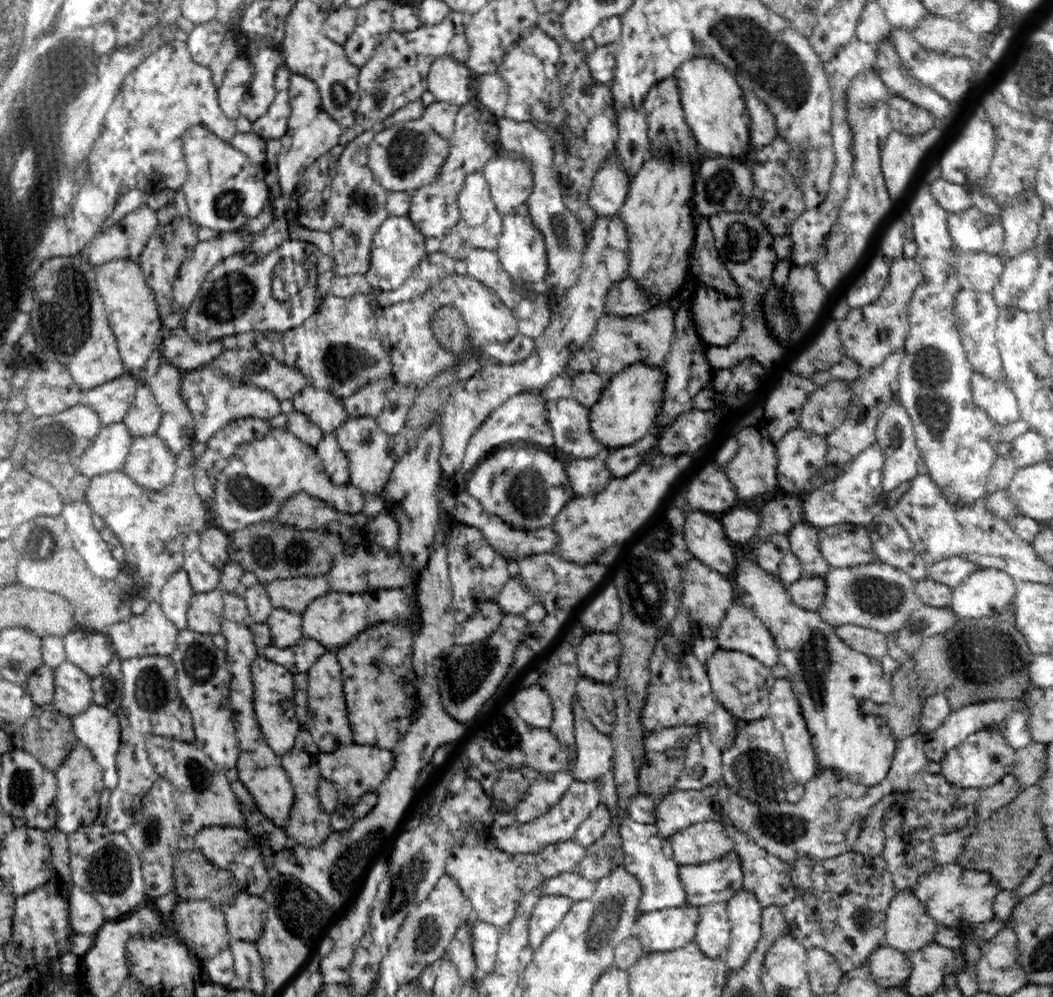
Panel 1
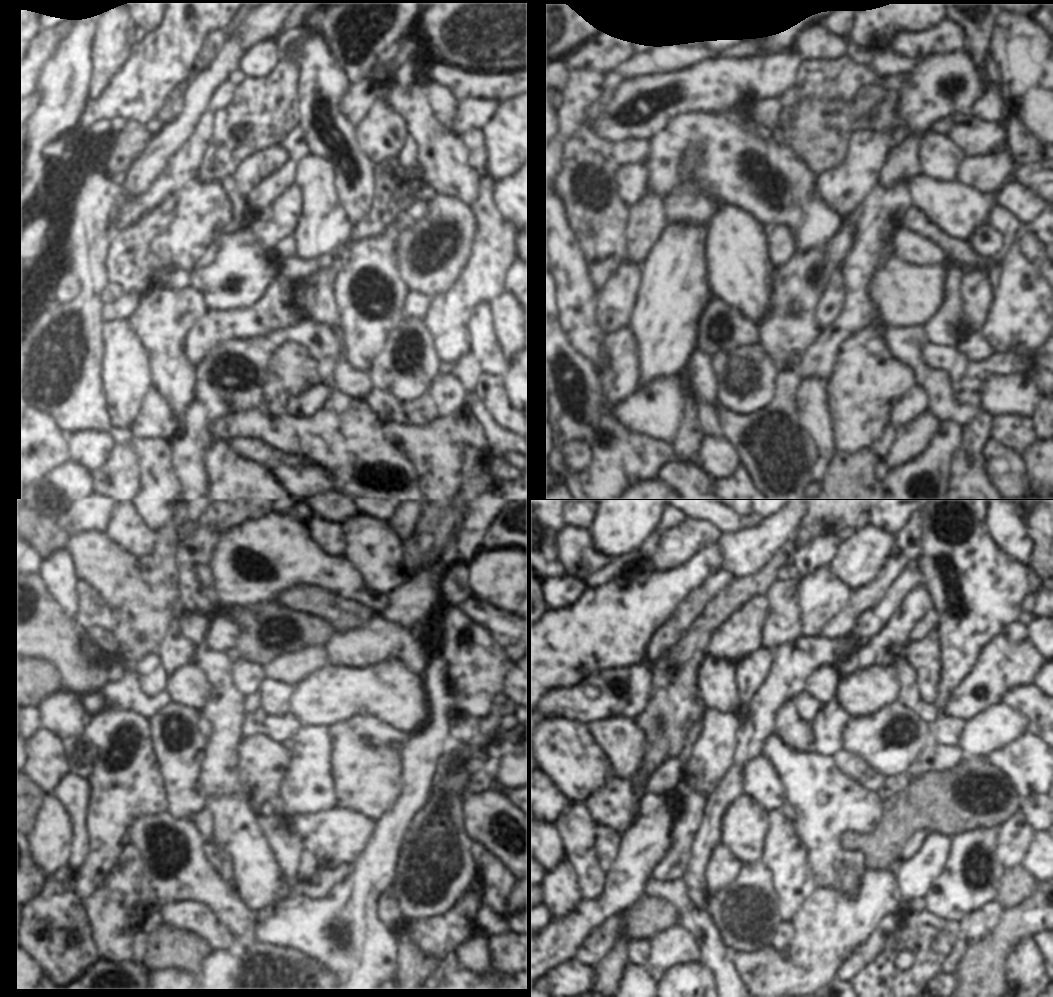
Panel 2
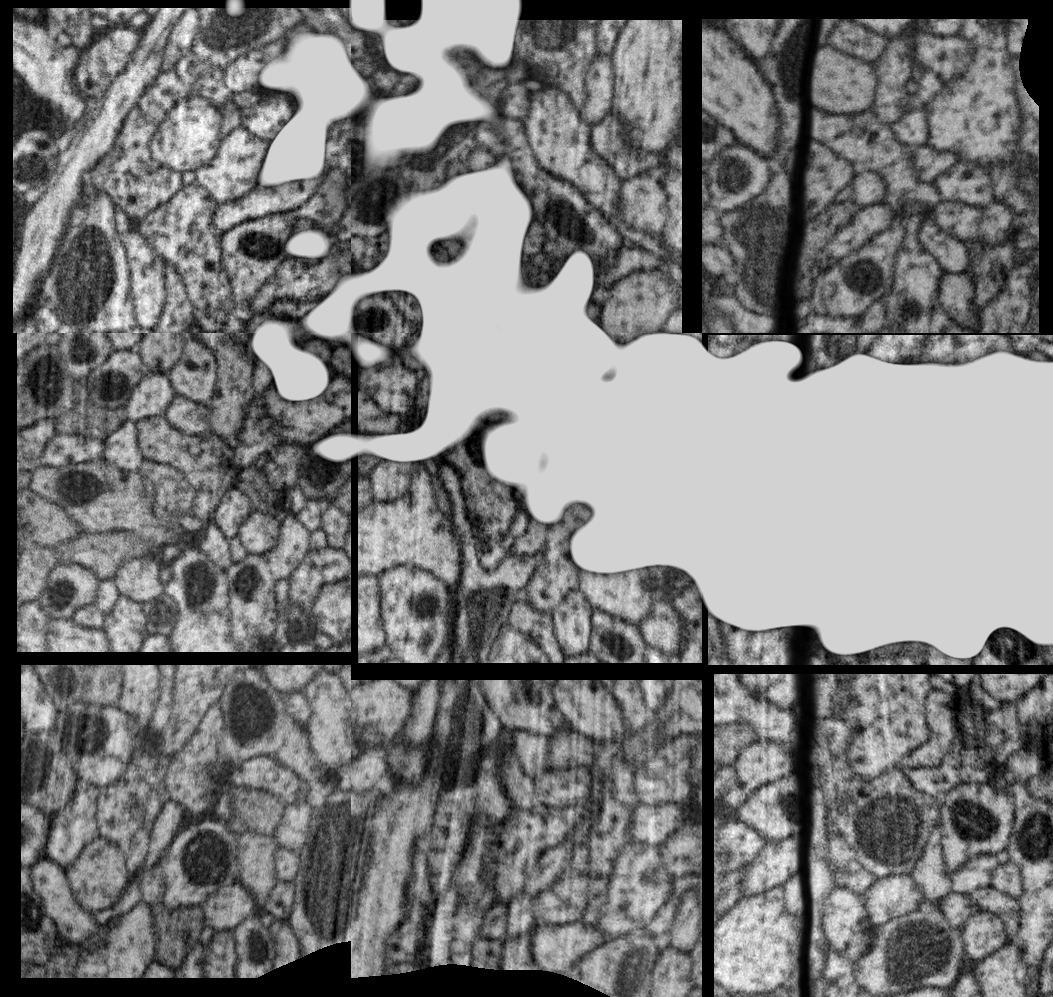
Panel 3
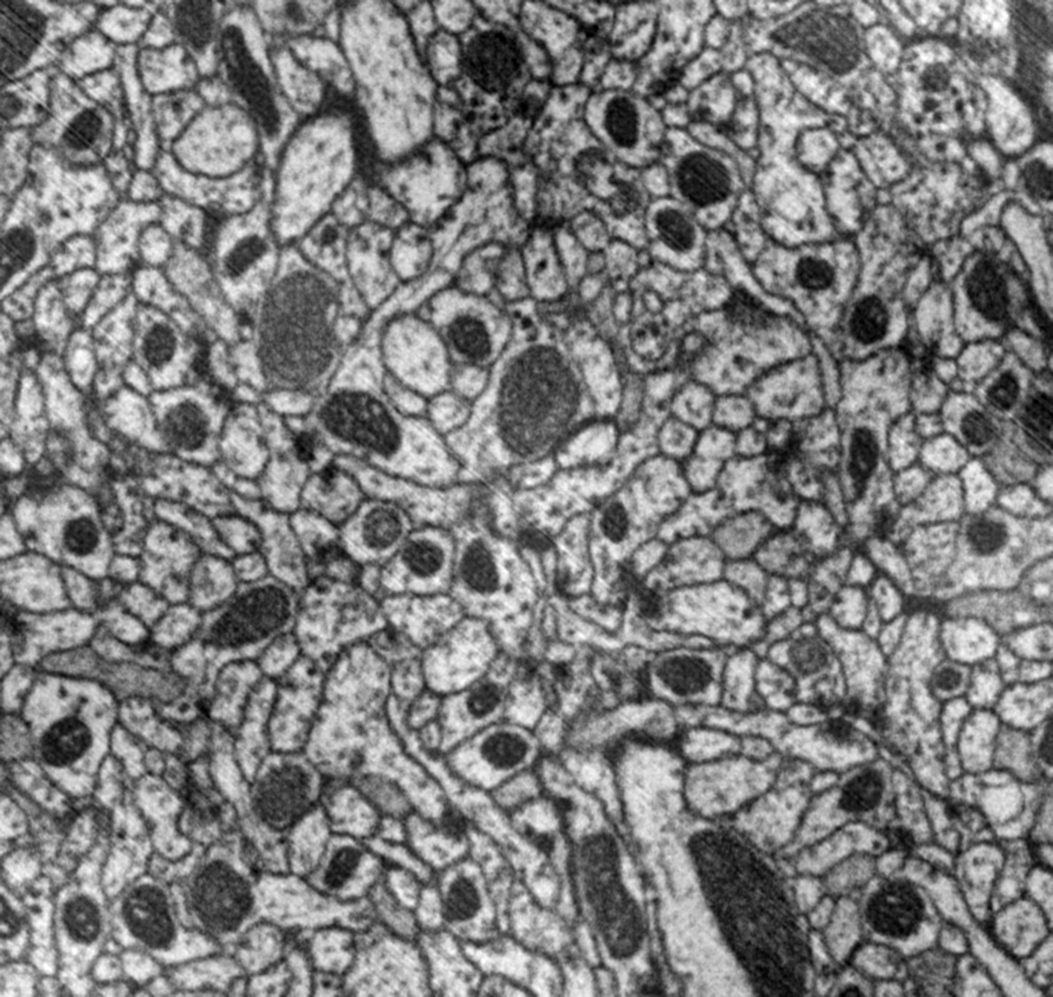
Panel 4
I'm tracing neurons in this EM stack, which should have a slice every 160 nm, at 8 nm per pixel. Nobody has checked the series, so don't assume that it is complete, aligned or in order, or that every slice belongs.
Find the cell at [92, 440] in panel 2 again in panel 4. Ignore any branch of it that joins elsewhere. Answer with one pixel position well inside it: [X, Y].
[976, 361]

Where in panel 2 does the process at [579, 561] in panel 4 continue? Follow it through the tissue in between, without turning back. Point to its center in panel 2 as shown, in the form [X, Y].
[513, 632]

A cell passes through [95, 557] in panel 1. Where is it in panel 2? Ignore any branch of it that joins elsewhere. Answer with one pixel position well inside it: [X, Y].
[57, 572]

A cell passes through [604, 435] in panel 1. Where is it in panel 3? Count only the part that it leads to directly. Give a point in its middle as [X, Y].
[636, 304]

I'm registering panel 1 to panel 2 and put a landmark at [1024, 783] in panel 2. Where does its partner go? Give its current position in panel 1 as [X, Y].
[1030, 646]

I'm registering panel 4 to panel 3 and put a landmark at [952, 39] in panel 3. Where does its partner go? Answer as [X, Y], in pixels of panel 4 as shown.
[87, 100]

